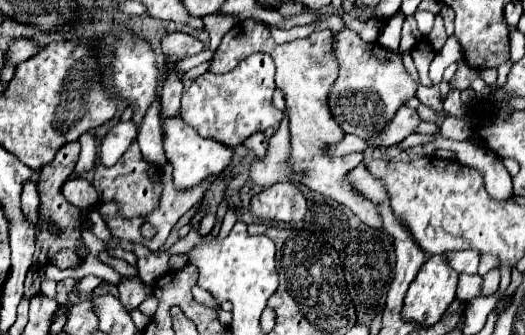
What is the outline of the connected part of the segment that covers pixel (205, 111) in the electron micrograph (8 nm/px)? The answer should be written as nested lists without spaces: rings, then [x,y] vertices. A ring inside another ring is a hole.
[[[251,54],[235,70],[227,74],[203,74],[187,88],[181,100],[181,118],[203,138],[217,140],[227,146],[239,146],[253,132],[263,132],[283,120],[283,112],[273,108],[275,64],[269,54]]]

